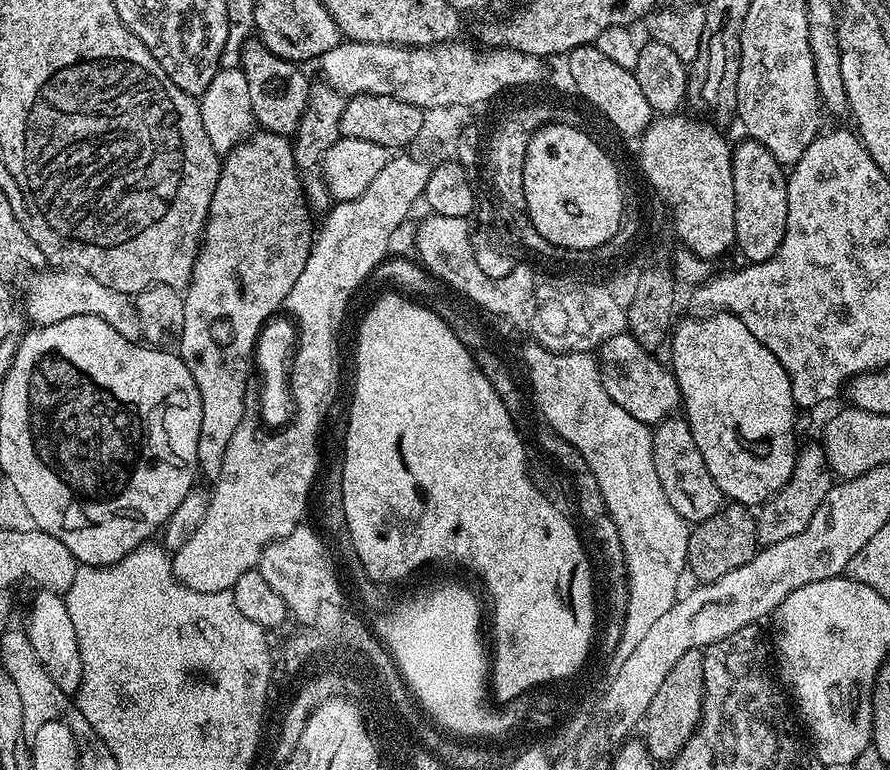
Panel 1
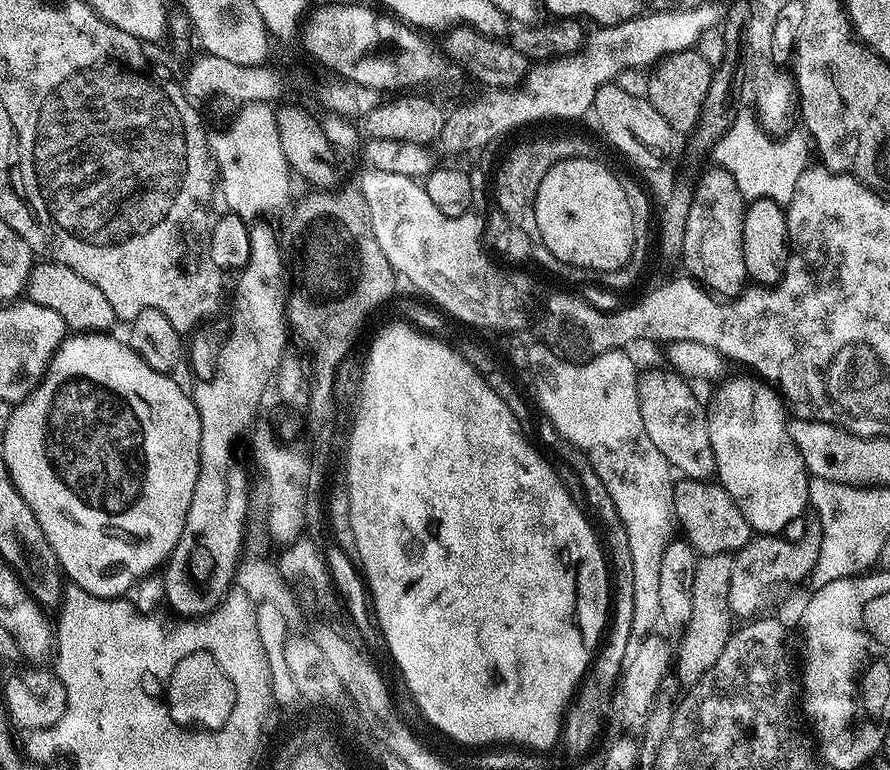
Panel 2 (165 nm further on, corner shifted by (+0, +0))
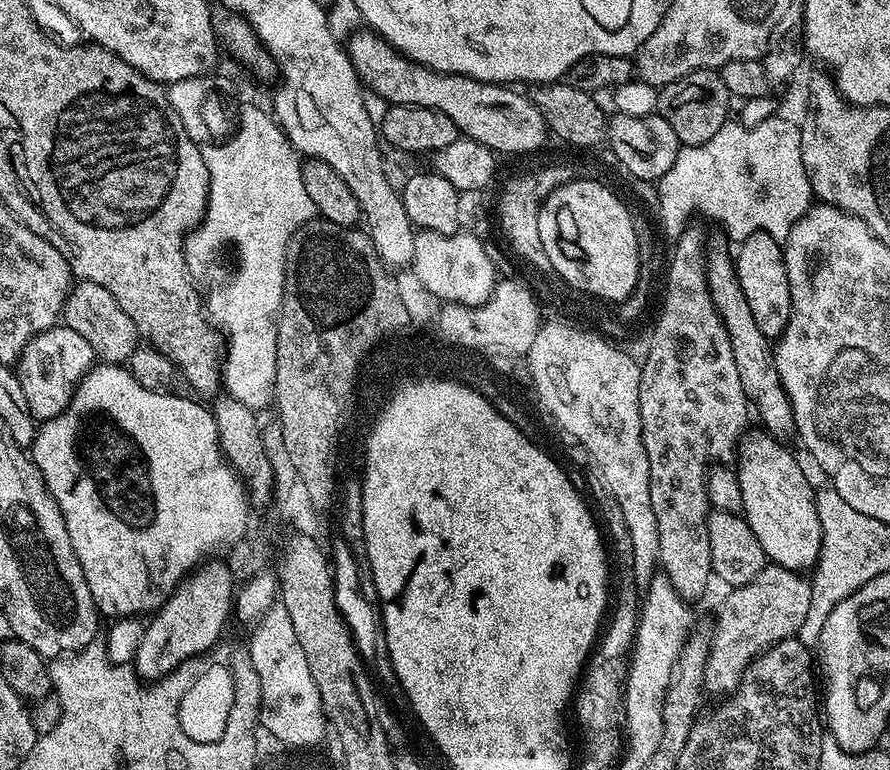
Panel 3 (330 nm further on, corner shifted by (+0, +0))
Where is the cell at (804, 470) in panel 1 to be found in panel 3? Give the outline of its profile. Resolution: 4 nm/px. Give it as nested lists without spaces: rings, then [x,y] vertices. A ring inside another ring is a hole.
[[[769,563],[755,578],[732,588],[720,608],[716,629],[711,629],[712,646],[708,651],[704,690],[710,697],[723,698],[733,692],[752,660],[766,649],[799,633],[810,610],[812,582],[807,575]]]

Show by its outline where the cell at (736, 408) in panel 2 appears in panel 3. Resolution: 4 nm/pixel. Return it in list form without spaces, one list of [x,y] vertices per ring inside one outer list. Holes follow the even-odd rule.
[[[749,431],[741,439],[734,471],[742,486],[744,521],[754,530],[754,538],[762,546],[771,563],[803,573],[815,569],[820,558],[822,526],[818,522],[818,506],[814,484],[808,481],[796,456],[769,432]]]

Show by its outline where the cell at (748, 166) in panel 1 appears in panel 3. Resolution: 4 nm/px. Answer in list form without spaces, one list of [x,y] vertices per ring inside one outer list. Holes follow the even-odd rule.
[[[755,232],[739,241],[737,248],[740,249],[734,252],[736,277],[742,286],[742,294],[746,294],[754,322],[758,322],[758,330],[762,330],[762,334],[778,338],[786,330],[792,313],[792,295],[781,241],[770,238],[770,234],[765,232]]]

